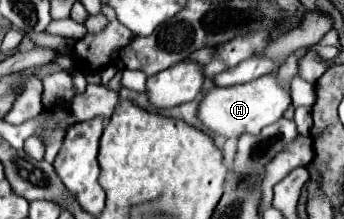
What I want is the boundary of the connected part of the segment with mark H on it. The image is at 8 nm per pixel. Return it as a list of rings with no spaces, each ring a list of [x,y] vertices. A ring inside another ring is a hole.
[[[264,75],[258,77],[250,83],[242,83],[242,85],[234,85],[234,87],[214,87],[210,89],[198,103],[198,119],[204,123],[204,127],[212,133],[218,133],[226,139],[234,137],[238,139],[240,135],[248,133],[260,133],[266,125],[276,123],[284,111],[288,109],[288,105],[292,103],[292,97],[288,91],[284,91],[278,81],[276,75]]]

